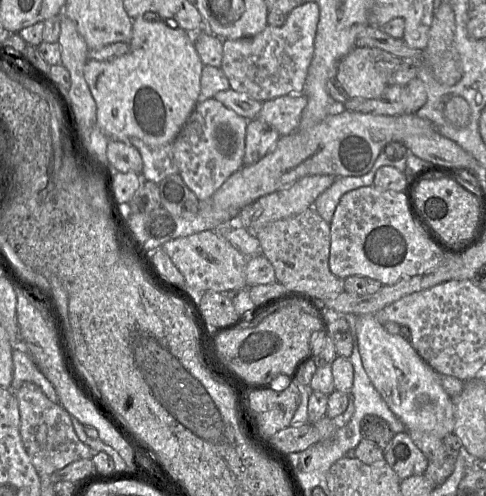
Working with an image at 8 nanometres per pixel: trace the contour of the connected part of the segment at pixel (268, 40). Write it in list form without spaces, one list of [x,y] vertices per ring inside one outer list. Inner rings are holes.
[[[302,1],[286,15],[285,23],[280,27],[268,24],[251,38],[222,39],[220,69],[227,77],[230,87],[262,103],[288,94],[304,93],[314,55],[318,21],[319,5],[313,1]]]

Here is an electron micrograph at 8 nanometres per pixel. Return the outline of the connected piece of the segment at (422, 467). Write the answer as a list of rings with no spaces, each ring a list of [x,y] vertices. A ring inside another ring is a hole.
[[[406,431],[394,435],[384,455],[385,461],[400,480],[422,475],[428,467],[427,457]]]

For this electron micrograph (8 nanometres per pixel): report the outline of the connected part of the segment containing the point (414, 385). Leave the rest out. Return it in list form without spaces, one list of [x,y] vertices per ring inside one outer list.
[[[375,315],[355,319],[357,344],[363,367],[390,410],[406,430],[419,430],[443,439],[454,433],[455,416],[452,397],[440,383],[439,373],[428,365],[410,342],[386,331]]]

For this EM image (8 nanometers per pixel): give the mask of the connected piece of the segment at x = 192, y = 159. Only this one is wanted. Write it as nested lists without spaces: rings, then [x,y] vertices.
[[[214,97],[201,99],[171,142],[179,174],[200,201],[211,200],[221,185],[244,165],[247,123],[247,119]]]

